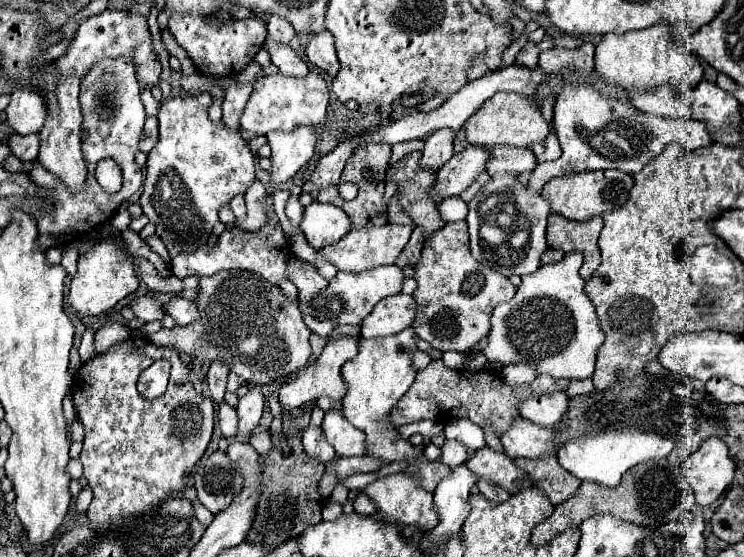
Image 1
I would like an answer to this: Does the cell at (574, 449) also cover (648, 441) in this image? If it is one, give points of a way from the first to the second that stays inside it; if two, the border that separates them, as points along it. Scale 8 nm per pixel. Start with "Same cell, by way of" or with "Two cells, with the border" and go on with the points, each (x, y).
Same cell, by way of (586, 456)

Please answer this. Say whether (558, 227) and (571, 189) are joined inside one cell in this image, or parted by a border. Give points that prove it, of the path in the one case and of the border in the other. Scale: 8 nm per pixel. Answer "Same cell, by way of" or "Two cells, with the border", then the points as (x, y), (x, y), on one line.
Two cells, with the border (551, 213), (560, 214), (560, 216), (568, 218), (568, 220), (578, 222), (585, 222), (596, 216), (603, 215)

